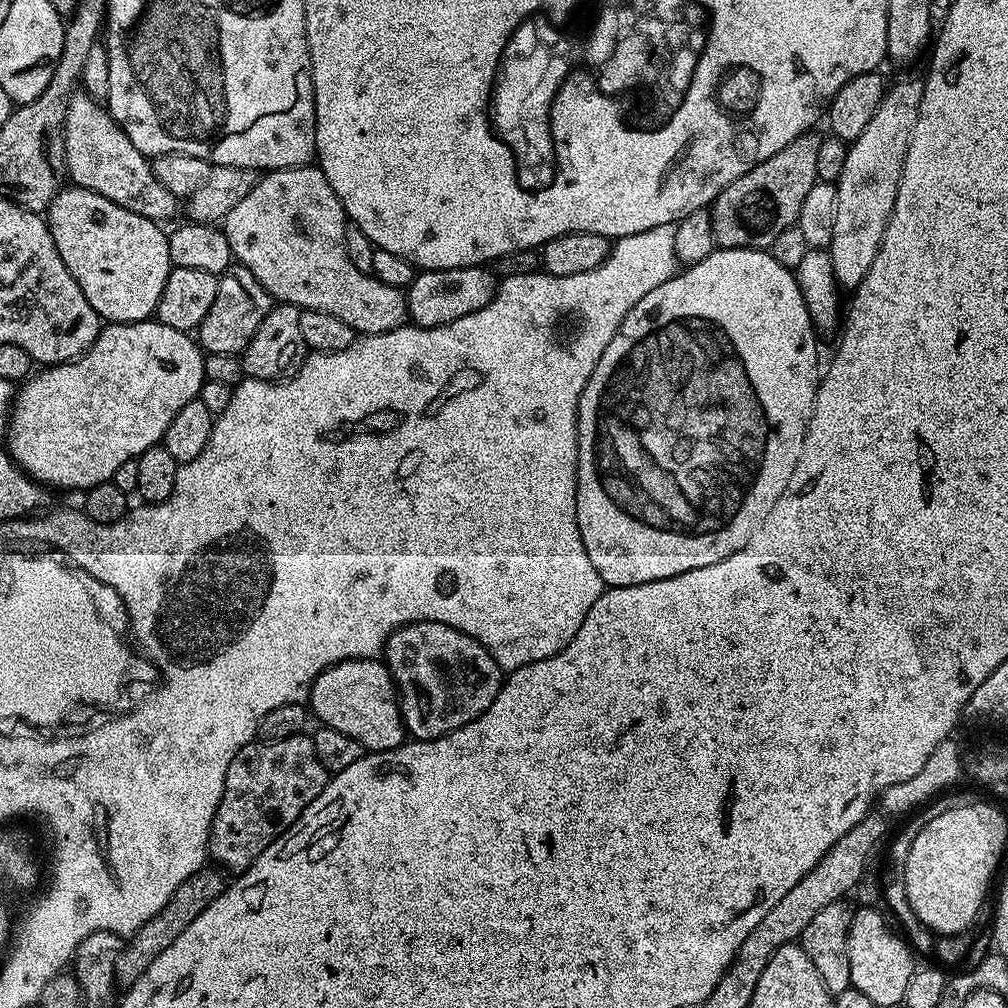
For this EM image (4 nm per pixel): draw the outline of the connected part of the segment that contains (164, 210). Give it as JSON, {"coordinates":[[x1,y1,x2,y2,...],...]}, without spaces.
{"coordinates":[[76,94,69,99,62,156,68,159,68,172,75,187,102,194,102,198,134,214,142,214,142,218,165,222,175,214,178,198,158,182,149,157,143,156,138,146,130,142,107,107,93,102,85,94]]}

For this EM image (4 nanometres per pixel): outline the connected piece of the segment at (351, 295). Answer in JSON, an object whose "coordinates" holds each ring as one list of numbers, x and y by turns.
{"coordinates":[[319,166,282,168,261,175,254,190,250,190,222,221,222,231,226,234,226,242,230,242,233,257,245,264,250,274,254,274,277,301,294,304,301,310,334,314,334,318,342,318,346,326,365,336,405,327,405,293,394,286,386,286,386,282,358,270,358,266,350,262,344,241,344,232,349,227,342,202]]}

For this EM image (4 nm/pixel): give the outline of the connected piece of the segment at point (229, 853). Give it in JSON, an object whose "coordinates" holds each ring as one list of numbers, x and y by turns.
{"coordinates":[[311,735,242,746,226,770,224,793,208,835,209,857,225,869,233,868,233,873,243,872,322,794,329,779,329,772,314,754]]}

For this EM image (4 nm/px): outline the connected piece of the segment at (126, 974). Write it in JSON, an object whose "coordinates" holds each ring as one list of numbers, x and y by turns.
{"coordinates":[[216,866,199,868,190,874,190,878,186,878,186,882,182,882,182,886,178,886,178,890,174,890,174,894,170,894,170,902,166,902,166,906,162,906,162,910,158,910,158,914,146,922,146,926,132,933,122,954,118,954,116,963,116,978,121,985,134,983,148,969,150,962,154,962,154,958,158,958,158,954,162,954,162,950,166,950,166,946,170,946,174,938,178,938,178,934,182,934,182,930,186,930,186,926,190,926,190,922,194,922,194,918,198,918,198,914,202,914,210,902,214,902,214,898,222,895,226,887,223,874]]}

